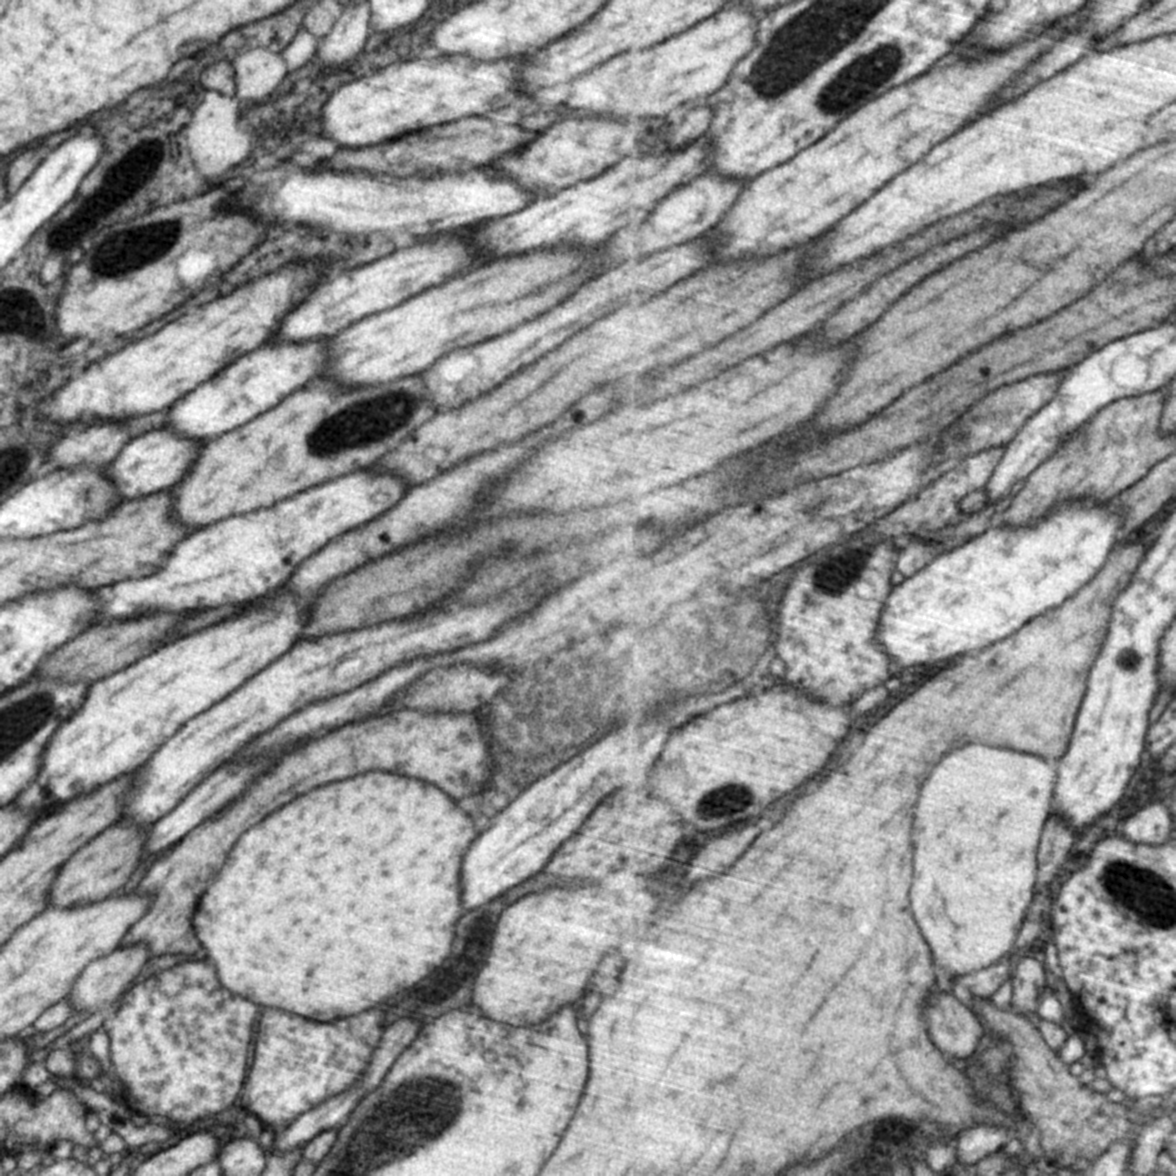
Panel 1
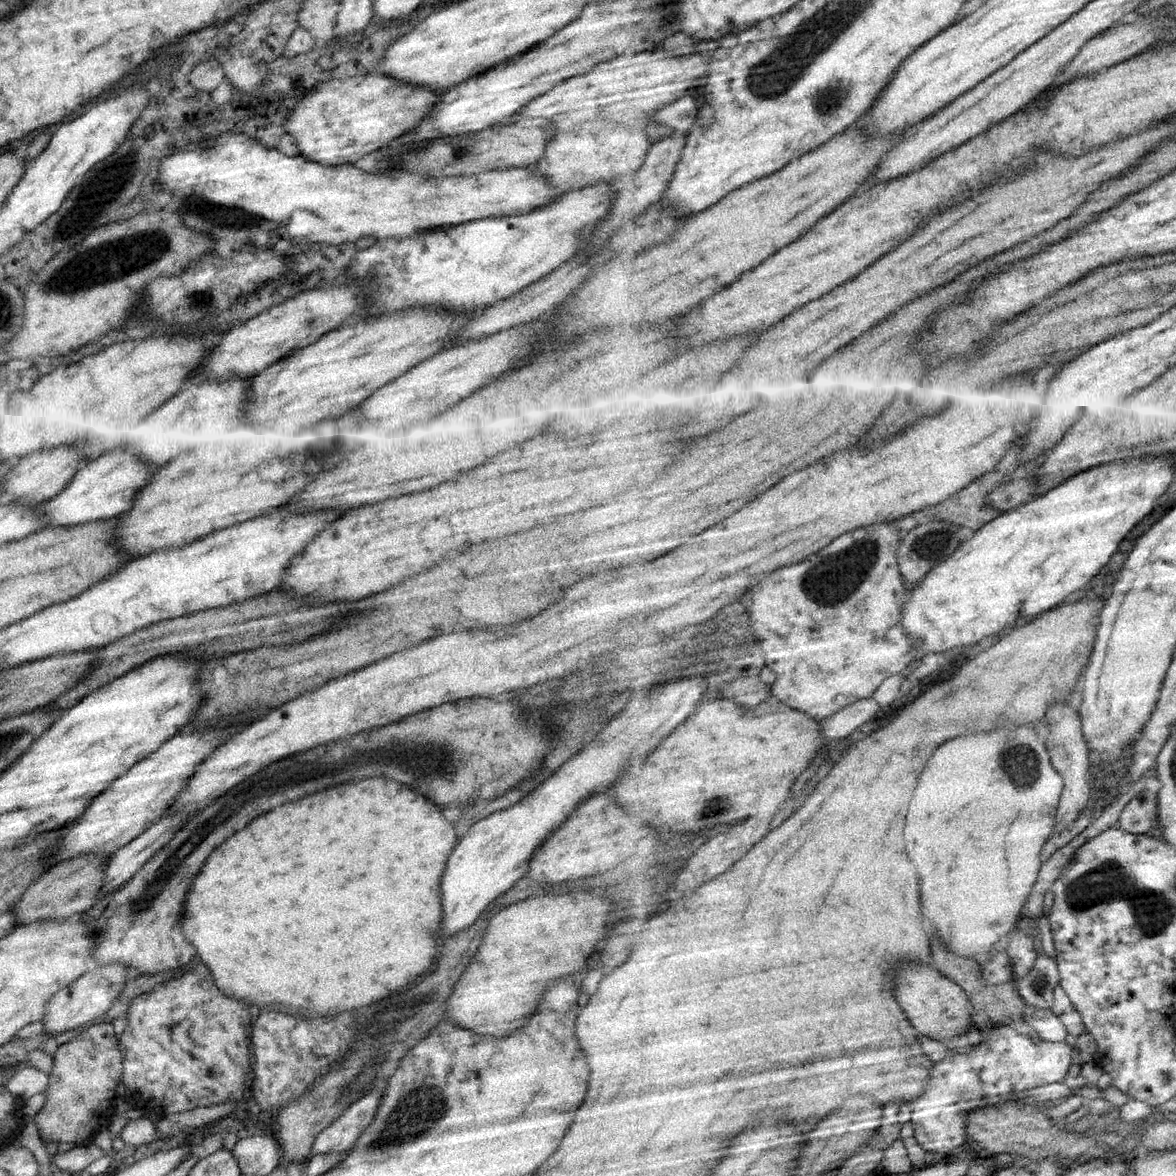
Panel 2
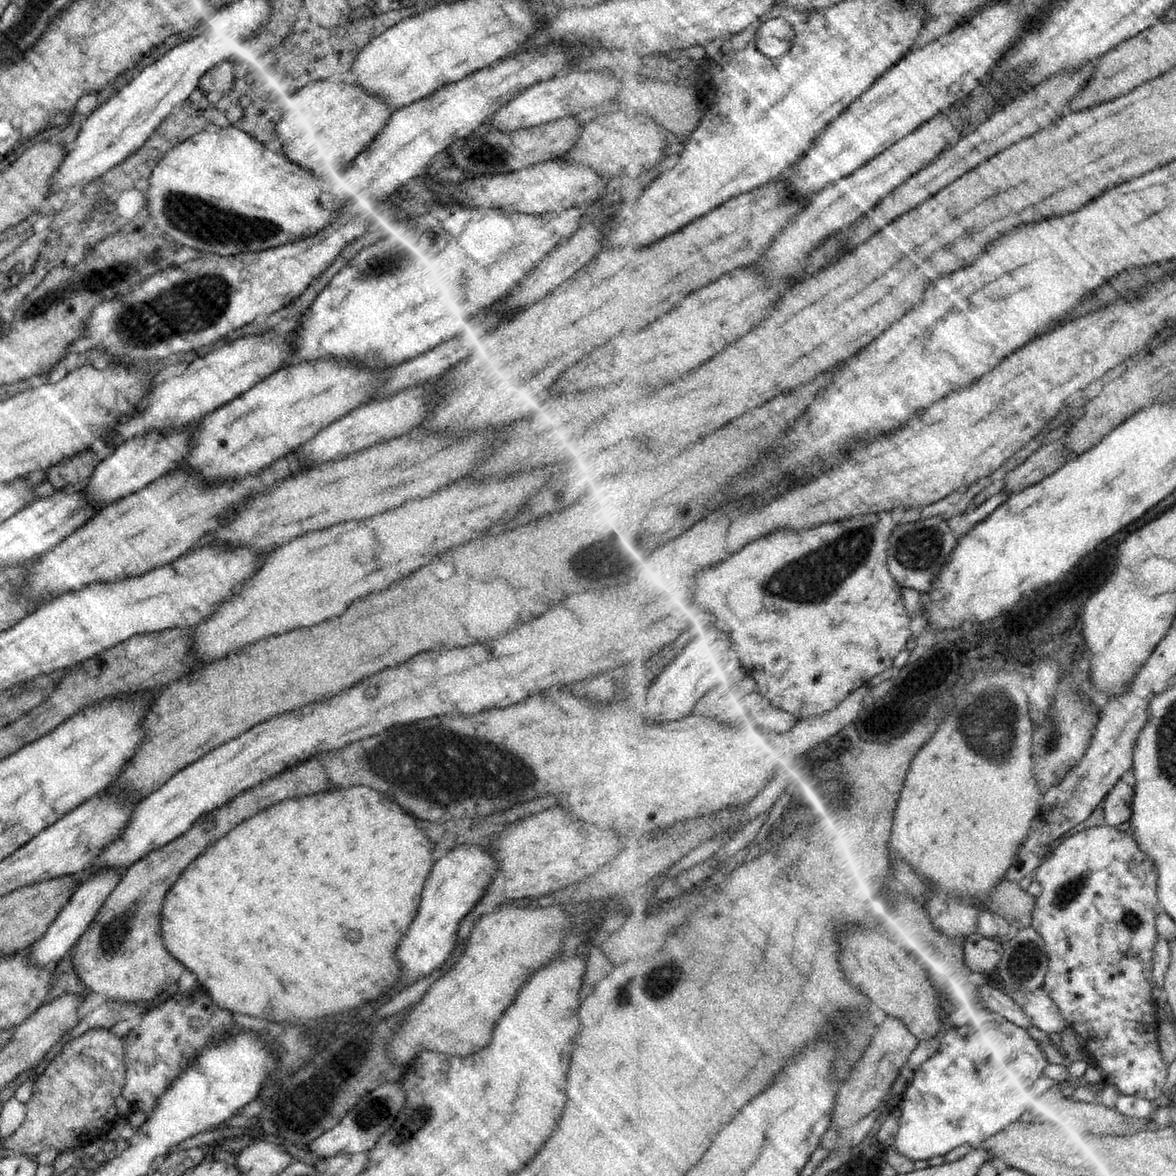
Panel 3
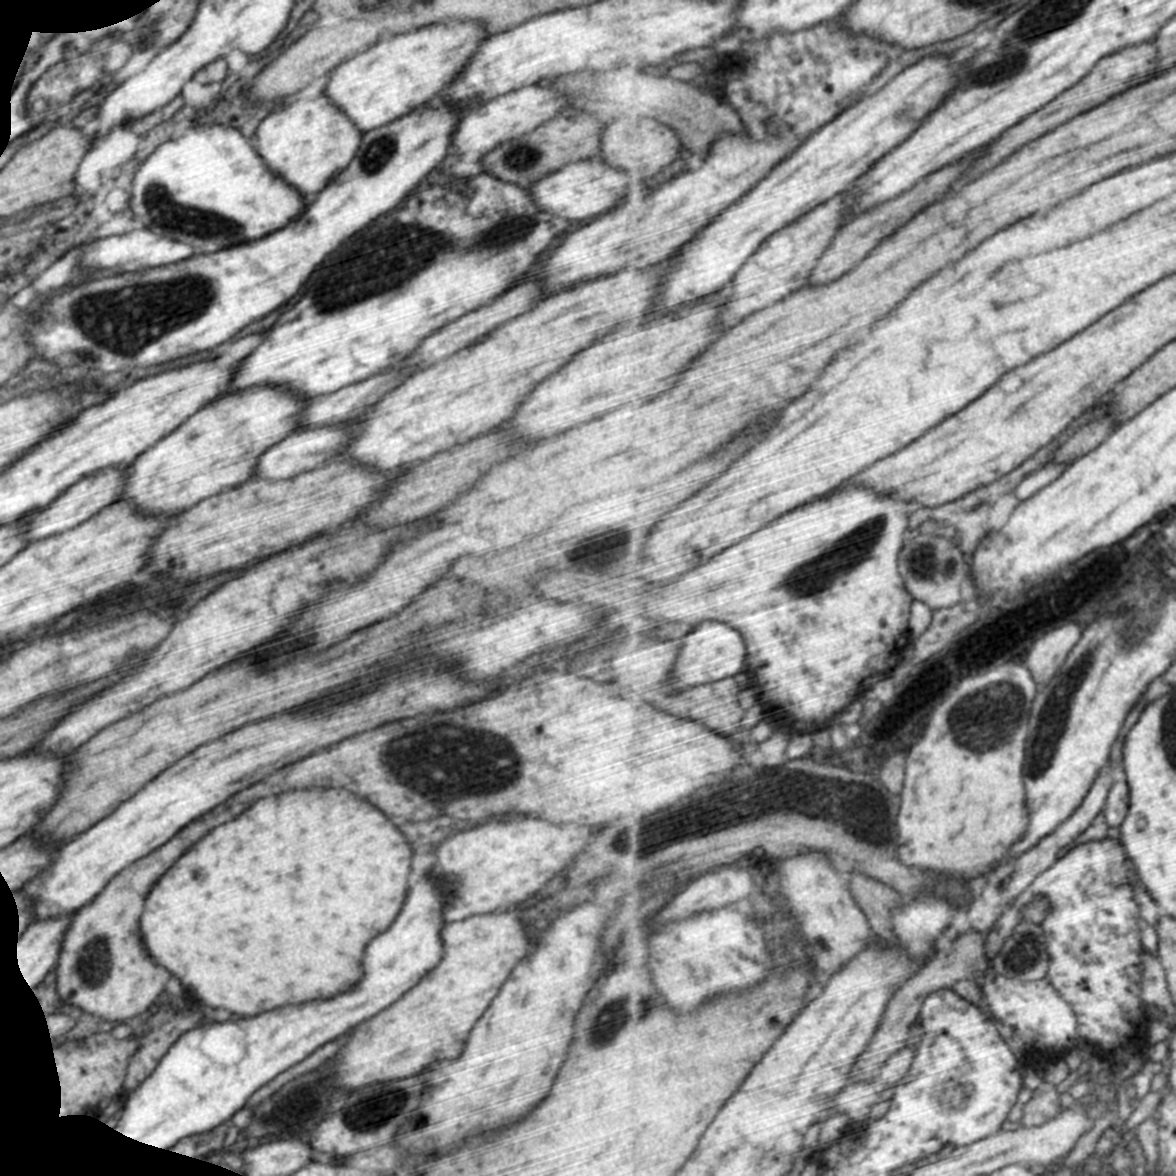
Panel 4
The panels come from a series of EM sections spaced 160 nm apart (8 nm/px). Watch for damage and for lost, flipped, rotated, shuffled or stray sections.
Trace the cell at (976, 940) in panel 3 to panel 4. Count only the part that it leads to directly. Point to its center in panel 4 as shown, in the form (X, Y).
(1094, 927)

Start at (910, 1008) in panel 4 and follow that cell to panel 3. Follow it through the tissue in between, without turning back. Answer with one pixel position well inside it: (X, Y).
(869, 1087)

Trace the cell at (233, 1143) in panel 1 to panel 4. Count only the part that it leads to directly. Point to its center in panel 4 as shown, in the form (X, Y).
(280, 1158)

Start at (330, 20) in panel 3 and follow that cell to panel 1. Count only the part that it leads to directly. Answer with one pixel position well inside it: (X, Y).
(320, 19)

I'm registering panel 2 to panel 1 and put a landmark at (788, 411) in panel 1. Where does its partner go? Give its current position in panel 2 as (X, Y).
(794, 409)

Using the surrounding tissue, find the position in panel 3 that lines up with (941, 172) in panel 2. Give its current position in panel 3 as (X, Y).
(943, 167)

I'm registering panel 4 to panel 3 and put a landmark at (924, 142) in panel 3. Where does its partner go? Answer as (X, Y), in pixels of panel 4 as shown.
(928, 147)

